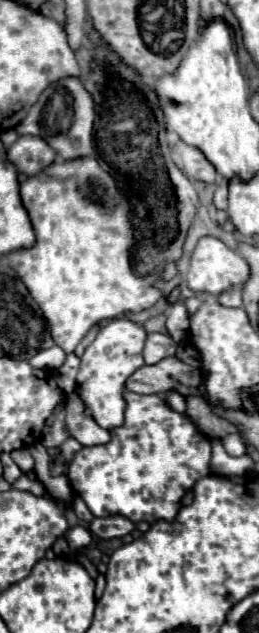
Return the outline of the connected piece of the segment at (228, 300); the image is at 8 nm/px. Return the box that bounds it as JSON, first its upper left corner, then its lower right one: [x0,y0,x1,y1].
[217,288,243,308]

